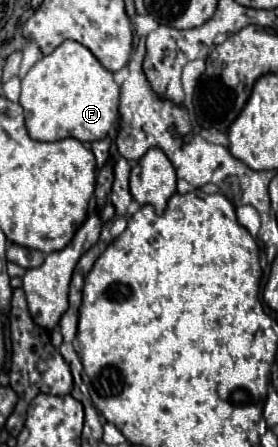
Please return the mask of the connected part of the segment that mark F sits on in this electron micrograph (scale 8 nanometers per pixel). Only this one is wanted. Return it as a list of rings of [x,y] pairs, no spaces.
[[[65,40],[51,54],[35,62],[21,78],[19,104],[23,106],[27,130],[33,140],[55,142],[77,138],[81,142],[95,142],[105,138],[117,122],[119,86],[89,48],[75,40]]]

